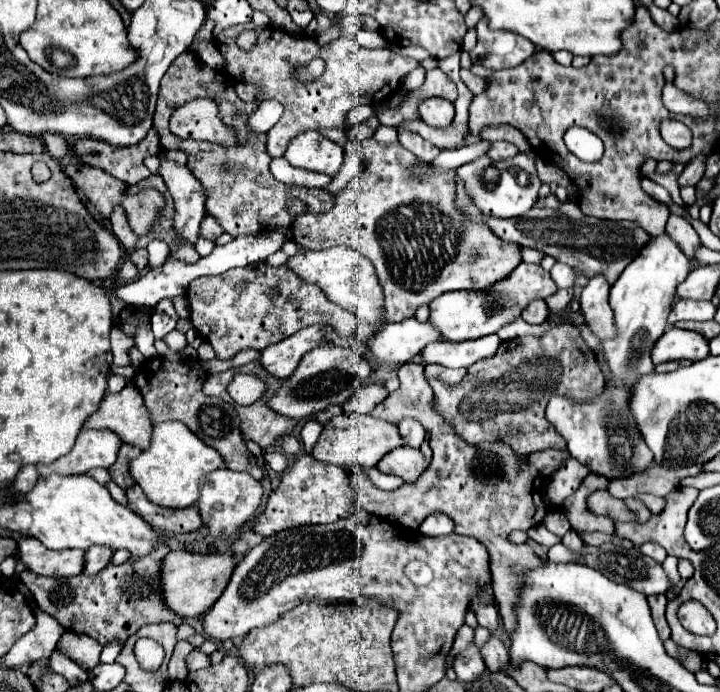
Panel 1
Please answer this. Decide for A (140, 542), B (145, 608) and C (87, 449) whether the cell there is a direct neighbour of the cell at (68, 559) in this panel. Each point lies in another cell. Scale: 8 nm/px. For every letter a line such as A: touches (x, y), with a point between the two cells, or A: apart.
A: touches (53, 549)
B: touches (51, 576)
C: apart

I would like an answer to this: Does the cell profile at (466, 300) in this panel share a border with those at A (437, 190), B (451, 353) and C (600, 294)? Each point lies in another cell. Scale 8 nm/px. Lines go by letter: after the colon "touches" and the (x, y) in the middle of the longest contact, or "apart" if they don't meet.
A: touches (476, 290)
B: touches (467, 339)
C: apart

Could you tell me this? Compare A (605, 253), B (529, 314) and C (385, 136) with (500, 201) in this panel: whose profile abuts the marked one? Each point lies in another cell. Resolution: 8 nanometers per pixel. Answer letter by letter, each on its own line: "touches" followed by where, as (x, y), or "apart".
A: touches (510, 217)
B: apart
C: apart

